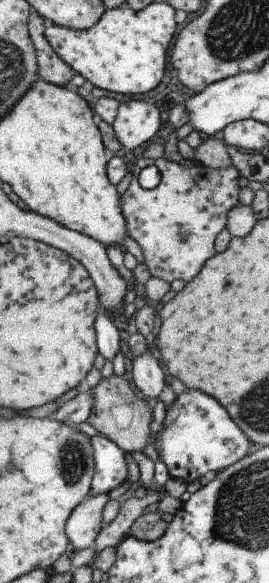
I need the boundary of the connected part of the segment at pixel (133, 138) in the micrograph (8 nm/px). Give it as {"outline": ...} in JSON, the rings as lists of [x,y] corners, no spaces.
{"outline":[[[130,100],[119,106],[111,125],[125,152],[142,148],[160,130],[159,110],[148,102]]]}

